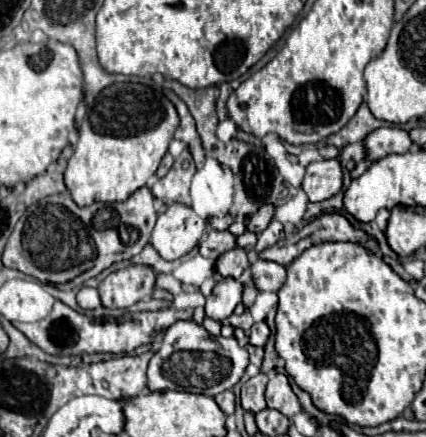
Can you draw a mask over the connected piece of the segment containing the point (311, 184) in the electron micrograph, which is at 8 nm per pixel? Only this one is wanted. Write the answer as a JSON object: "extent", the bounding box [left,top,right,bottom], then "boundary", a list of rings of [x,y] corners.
{"extent":[301,160,343,202],"boundary":[[[321,160],[307,166],[301,190],[307,194],[309,202],[323,202],[335,196],[343,186],[343,172],[339,160]]]}

